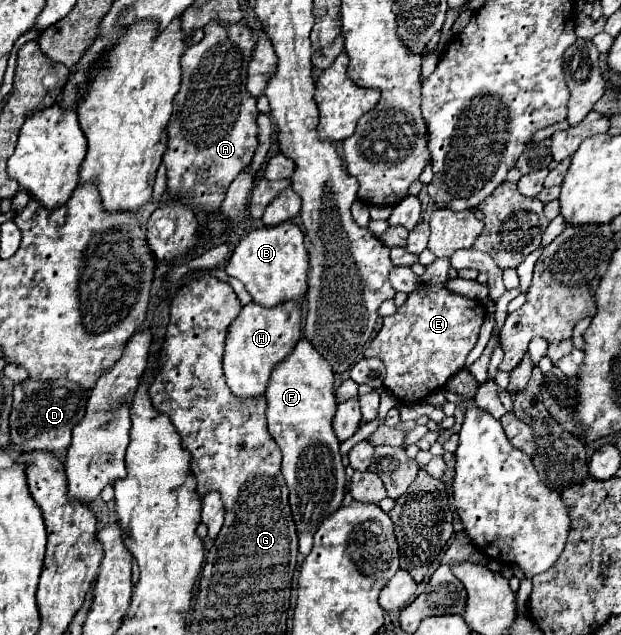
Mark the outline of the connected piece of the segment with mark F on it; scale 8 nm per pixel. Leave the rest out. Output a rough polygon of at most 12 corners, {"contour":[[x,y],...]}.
{"contour":[[300,339],[264,393],[298,531],[340,507],[334,371]]}

